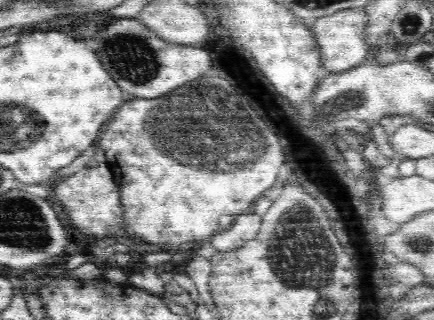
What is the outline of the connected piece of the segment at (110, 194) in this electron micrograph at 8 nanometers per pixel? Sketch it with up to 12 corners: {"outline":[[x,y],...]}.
{"outline":[[106,163],[53,189],[70,224],[96,240],[128,234]]}

